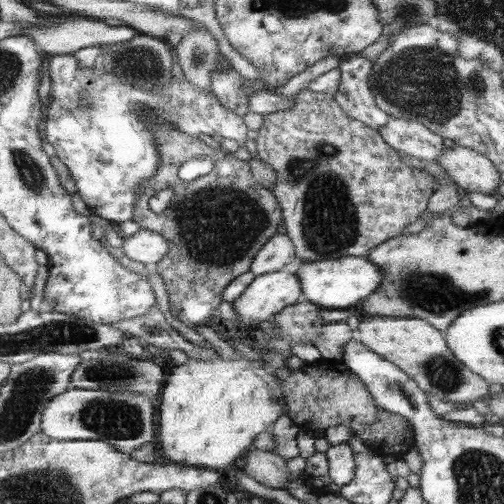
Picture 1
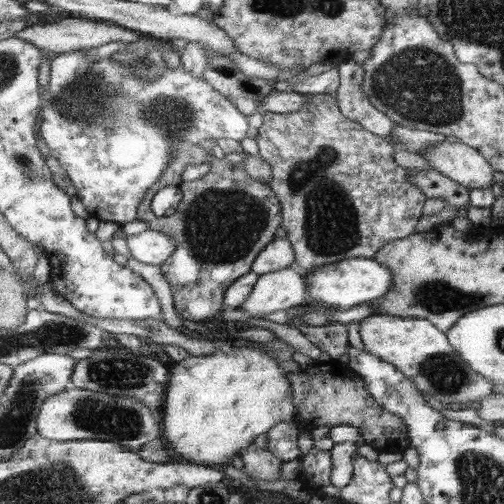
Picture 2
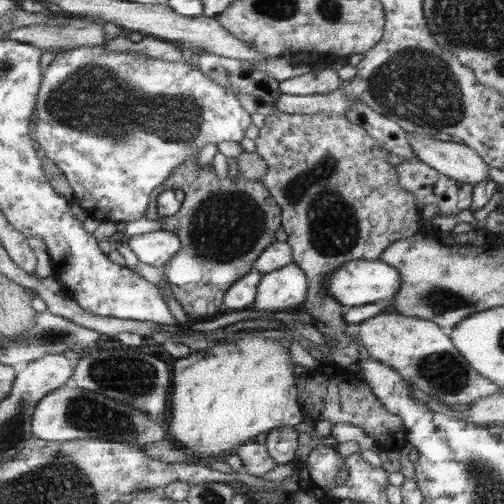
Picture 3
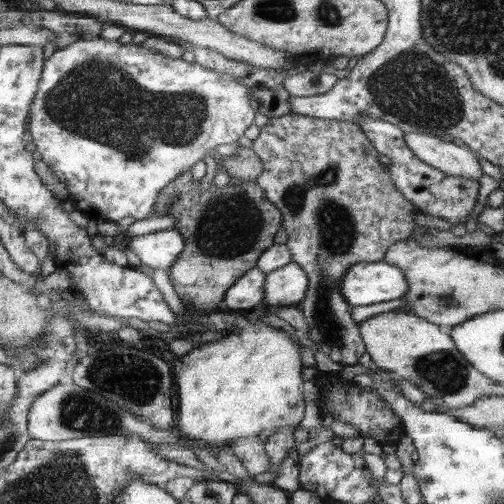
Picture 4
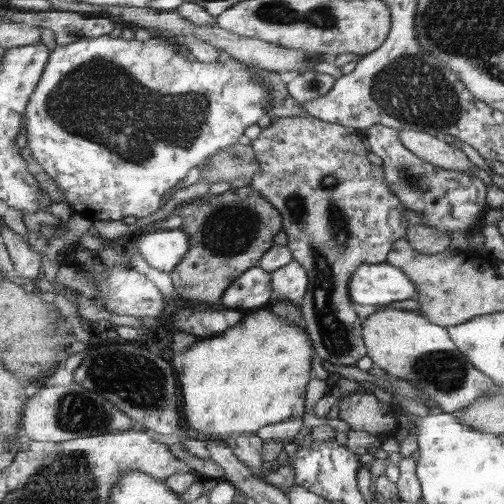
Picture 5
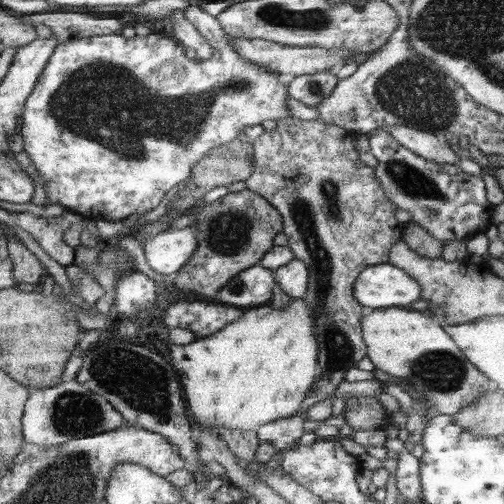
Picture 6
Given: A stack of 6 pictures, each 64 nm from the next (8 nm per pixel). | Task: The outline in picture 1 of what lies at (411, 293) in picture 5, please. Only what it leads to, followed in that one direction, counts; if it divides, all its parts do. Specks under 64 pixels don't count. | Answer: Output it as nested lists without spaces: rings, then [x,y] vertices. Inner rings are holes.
[[[351,256],[303,262],[297,276],[301,280],[307,302],[313,302],[321,308],[337,308],[337,310],[359,308],[365,298],[369,298],[371,294],[375,294],[381,288],[383,278],[385,278],[381,274],[381,270],[367,258],[351,258]]]

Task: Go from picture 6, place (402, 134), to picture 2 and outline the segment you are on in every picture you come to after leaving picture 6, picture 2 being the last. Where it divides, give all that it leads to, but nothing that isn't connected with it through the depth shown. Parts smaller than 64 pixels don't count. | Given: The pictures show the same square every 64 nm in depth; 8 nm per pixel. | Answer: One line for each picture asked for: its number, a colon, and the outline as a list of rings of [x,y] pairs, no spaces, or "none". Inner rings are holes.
2: [[[447,140],[433,144],[423,154],[425,160],[433,164],[435,170],[441,170],[445,176],[467,188],[491,188],[495,190],[495,166],[473,146]]]
3: [[[411,134],[411,144],[415,148],[415,154],[433,166],[435,170],[447,174],[449,178],[455,178],[459,182],[467,184],[479,184],[481,180],[489,178],[489,162],[483,160],[483,156],[459,140],[447,140],[447,138],[433,138],[423,134]]]
4: [[[405,132],[405,134],[413,152],[423,162],[435,166],[437,170],[471,180],[479,180],[481,174],[485,176],[485,172],[481,170],[481,162],[473,154],[473,148],[449,138],[437,138],[433,134],[419,134],[419,132]]]
5: [[[405,130],[399,134],[401,134],[405,146],[409,150],[413,150],[425,162],[431,162],[431,164],[445,168],[445,170],[471,172],[473,162],[459,148],[457,142],[453,142],[449,138],[427,134],[427,132],[417,132],[417,130]]]

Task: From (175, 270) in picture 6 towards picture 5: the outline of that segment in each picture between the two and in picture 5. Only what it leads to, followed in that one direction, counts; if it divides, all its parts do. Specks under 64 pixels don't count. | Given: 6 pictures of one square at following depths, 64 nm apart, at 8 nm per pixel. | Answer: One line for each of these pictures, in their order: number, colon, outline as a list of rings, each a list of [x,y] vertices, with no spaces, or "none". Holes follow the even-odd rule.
5: [[[155,230],[153,234],[137,234],[135,246],[151,268],[171,274],[189,254],[191,240],[185,230]]]

